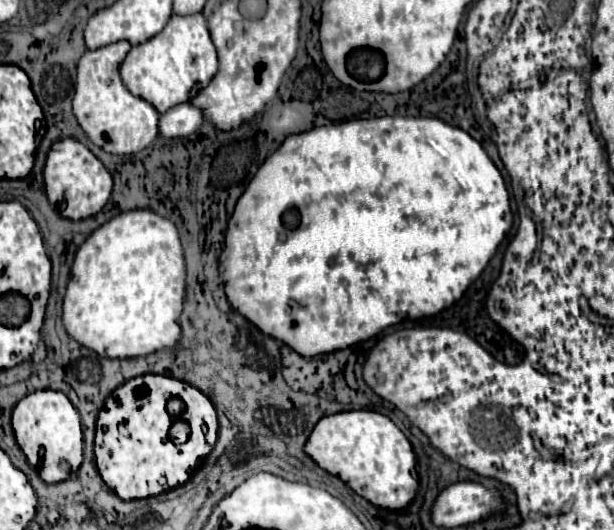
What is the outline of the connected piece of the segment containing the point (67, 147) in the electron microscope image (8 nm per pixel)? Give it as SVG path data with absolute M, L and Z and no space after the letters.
M59 139L53 143L45 163L45 193L51 205L67 219L79 221L97 215L109 201L113 177L105 165L77 139Z

